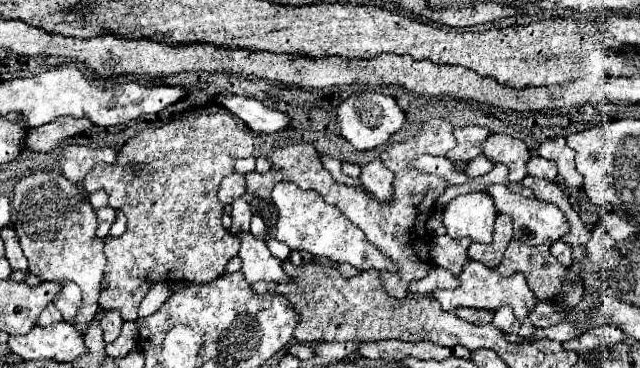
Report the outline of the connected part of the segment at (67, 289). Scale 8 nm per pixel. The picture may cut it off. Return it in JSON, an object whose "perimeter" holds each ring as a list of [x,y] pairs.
{"perimeter":[[[65,281],[61,285],[61,291],[53,299],[53,305],[61,311],[65,321],[71,321],[75,317],[75,311],[79,309],[79,303],[81,303],[81,291],[71,281]]]}

